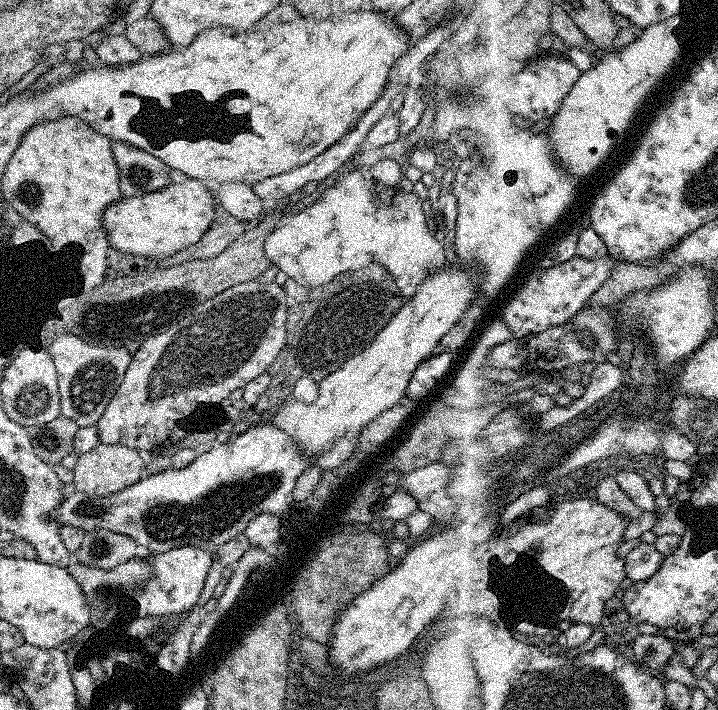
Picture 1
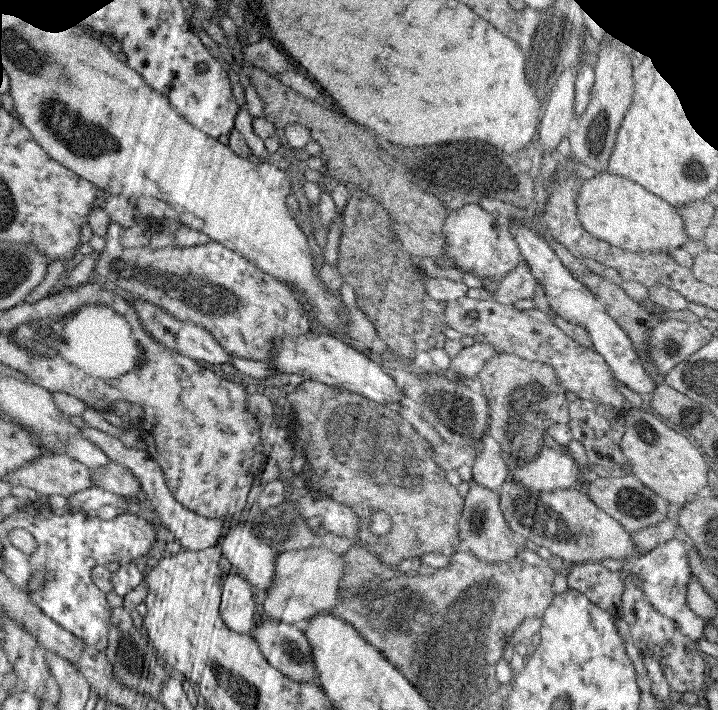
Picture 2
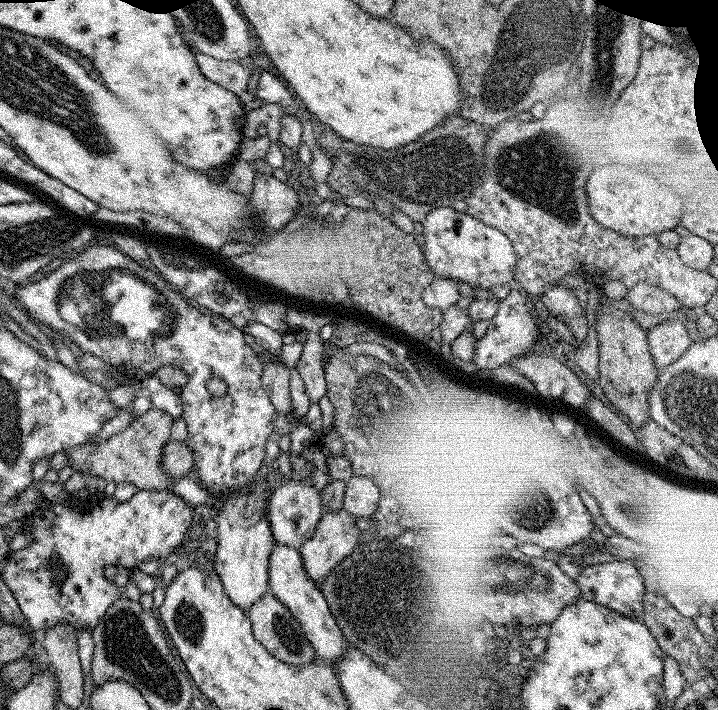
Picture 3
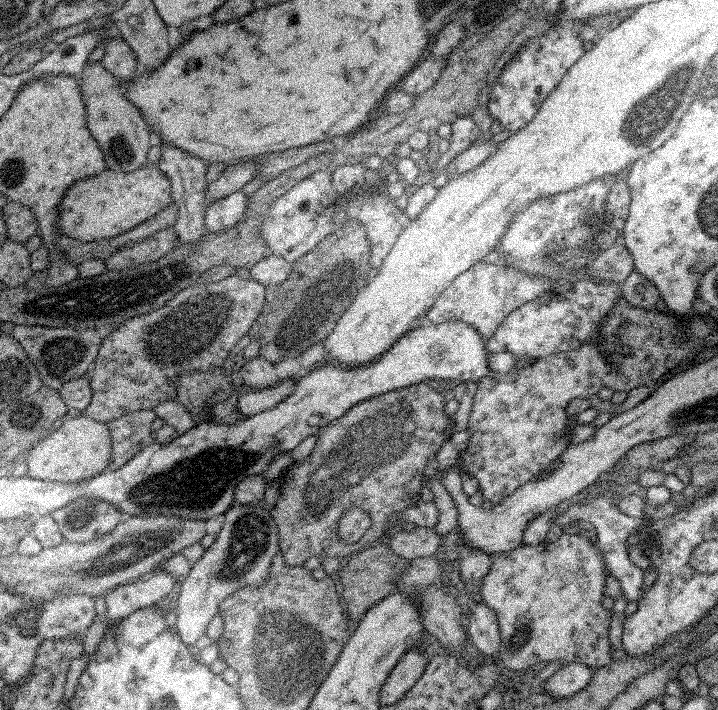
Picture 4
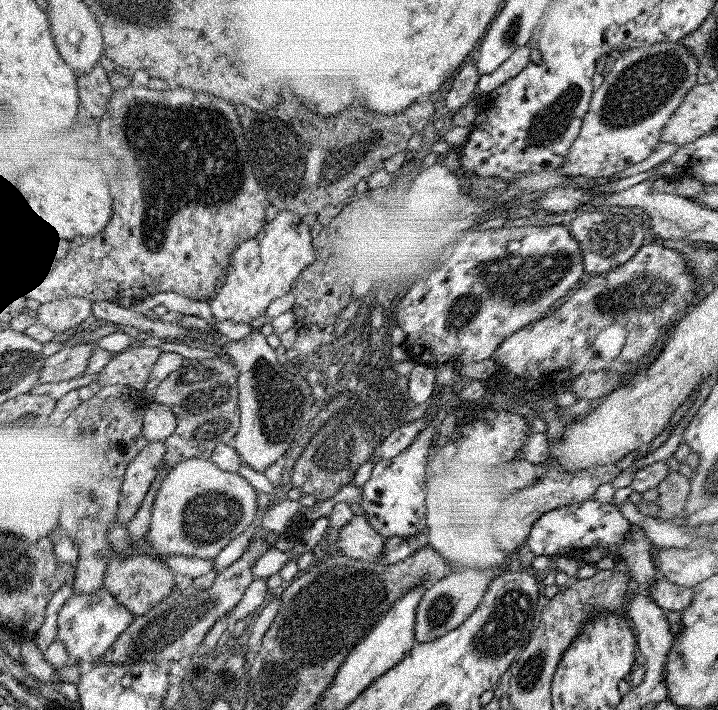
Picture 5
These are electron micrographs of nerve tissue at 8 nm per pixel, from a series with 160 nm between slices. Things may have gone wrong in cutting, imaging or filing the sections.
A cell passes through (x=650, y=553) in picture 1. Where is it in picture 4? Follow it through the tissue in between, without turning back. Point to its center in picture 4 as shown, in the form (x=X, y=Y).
(x=613, y=529)

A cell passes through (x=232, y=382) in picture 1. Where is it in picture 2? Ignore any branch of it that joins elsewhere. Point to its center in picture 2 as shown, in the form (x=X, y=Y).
(x=527, y=334)

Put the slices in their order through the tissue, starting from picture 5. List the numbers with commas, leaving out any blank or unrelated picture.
5, 3, 2, 4, 1

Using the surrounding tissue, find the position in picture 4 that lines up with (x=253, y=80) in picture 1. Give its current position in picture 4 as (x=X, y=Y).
(x=228, y=56)

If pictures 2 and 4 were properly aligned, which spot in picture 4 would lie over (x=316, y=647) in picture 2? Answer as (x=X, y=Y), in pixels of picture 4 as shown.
(x=388, y=649)

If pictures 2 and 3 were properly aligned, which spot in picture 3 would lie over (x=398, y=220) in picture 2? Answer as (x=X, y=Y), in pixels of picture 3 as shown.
(x=394, y=224)

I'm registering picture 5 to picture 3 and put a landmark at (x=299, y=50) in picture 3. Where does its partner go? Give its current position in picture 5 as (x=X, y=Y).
(x=441, y=43)

